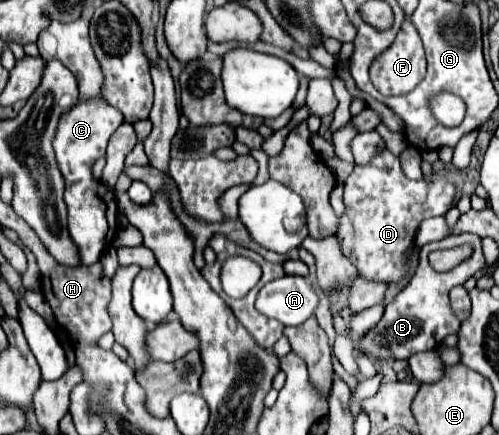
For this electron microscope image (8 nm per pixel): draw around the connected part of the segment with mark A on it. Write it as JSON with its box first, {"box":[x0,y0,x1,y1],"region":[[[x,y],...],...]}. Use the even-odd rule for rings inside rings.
{"box":[256,276,318,326],"region":[[[282,276],[260,290],[256,308],[284,326],[300,326],[316,312],[318,300],[316,288],[304,276]]]}

